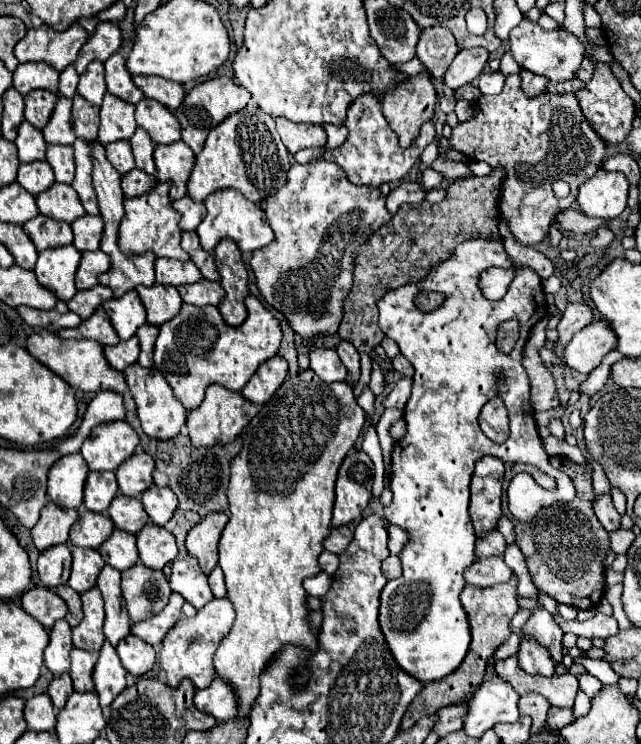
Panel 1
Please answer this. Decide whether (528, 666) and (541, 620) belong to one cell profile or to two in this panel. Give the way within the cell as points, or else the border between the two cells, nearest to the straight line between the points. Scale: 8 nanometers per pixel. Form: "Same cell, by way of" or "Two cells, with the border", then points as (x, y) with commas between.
Two cells, with the border (521, 636), (524, 636), (527, 640), (536, 640), (540, 645), (543, 645), (546, 649), (549, 649), (551, 656), (554, 658), (554, 661), (557, 664)

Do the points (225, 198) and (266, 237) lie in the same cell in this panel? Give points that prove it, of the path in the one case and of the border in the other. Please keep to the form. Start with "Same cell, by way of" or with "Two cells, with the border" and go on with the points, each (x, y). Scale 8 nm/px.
Same cell, by way of (230, 215), (256, 223)

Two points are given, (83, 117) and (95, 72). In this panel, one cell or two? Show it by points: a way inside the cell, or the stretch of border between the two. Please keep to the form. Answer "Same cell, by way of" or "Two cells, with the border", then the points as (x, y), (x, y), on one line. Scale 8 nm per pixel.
Two cells, with the border (77, 92), (82, 97), (84, 97), (86, 101), (89, 101), (92, 105), (100, 106)

